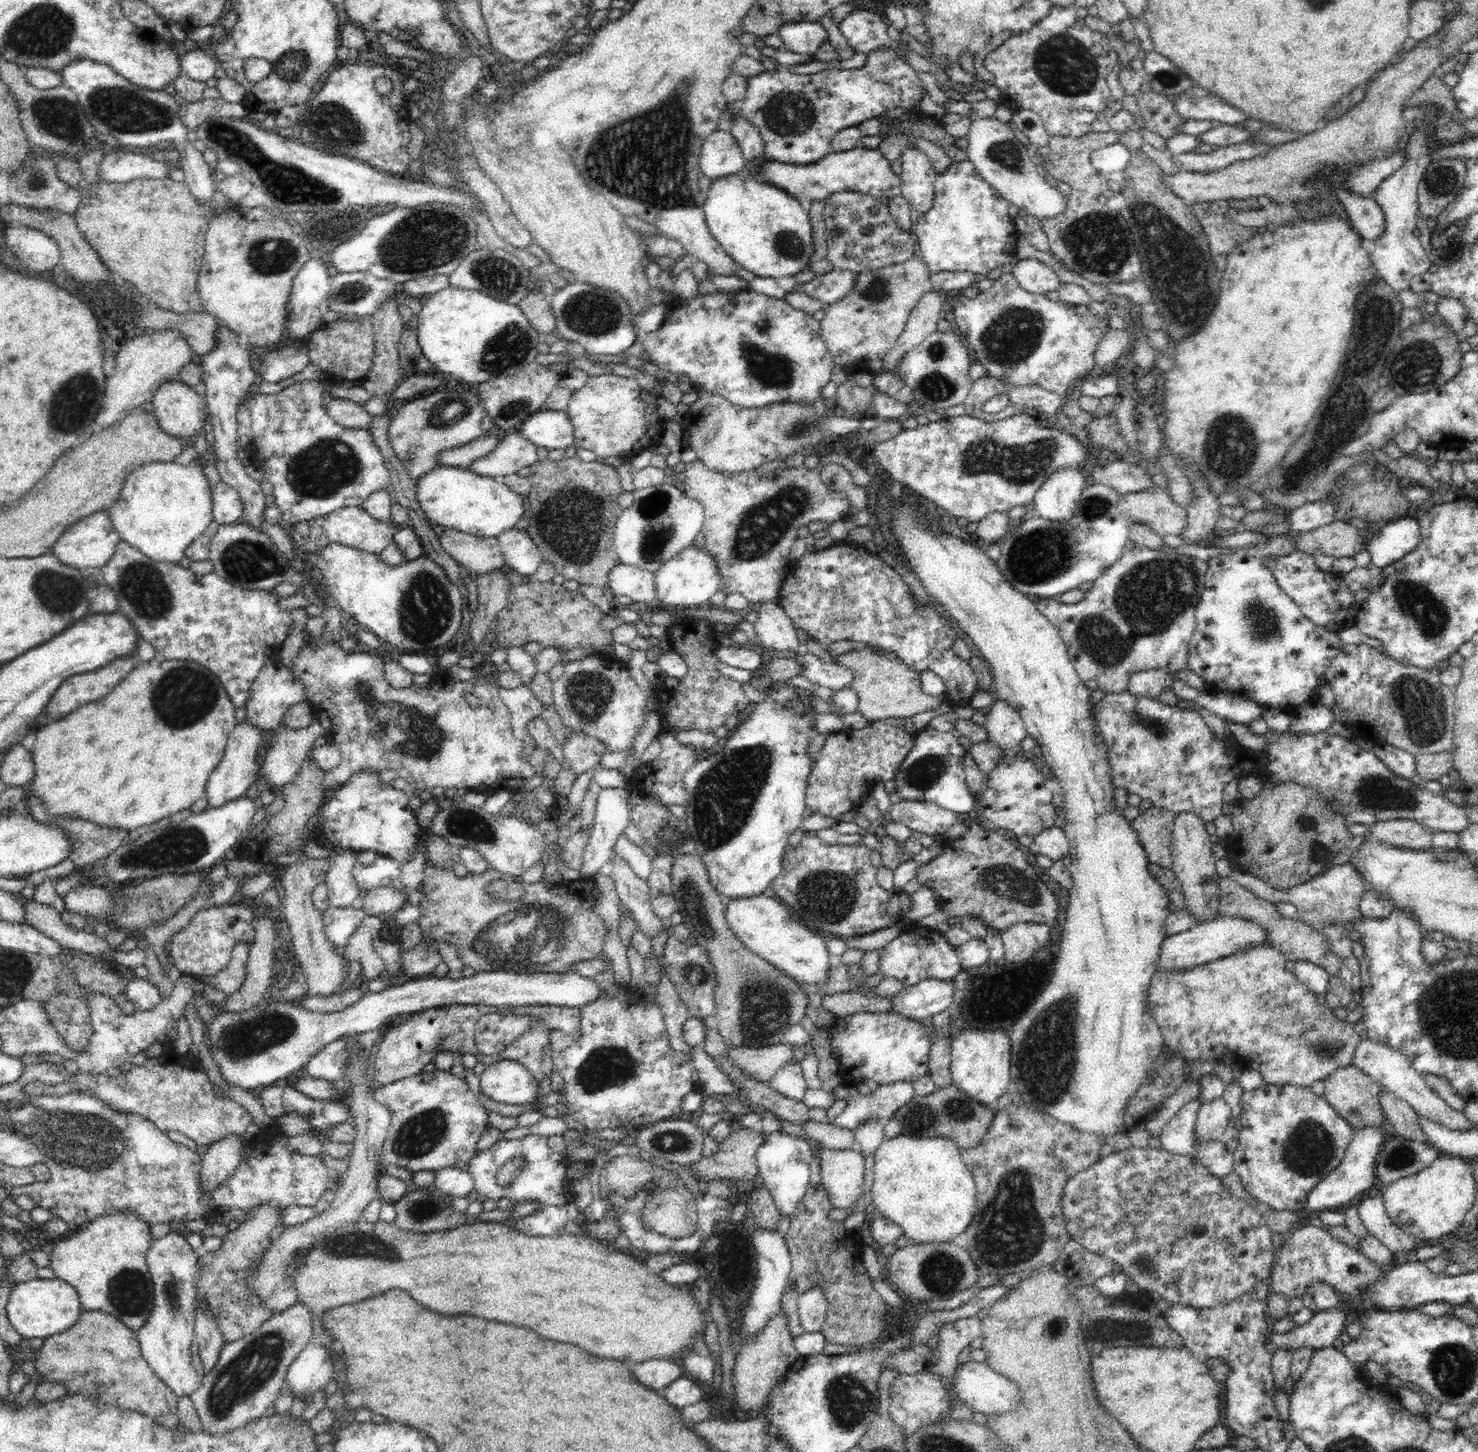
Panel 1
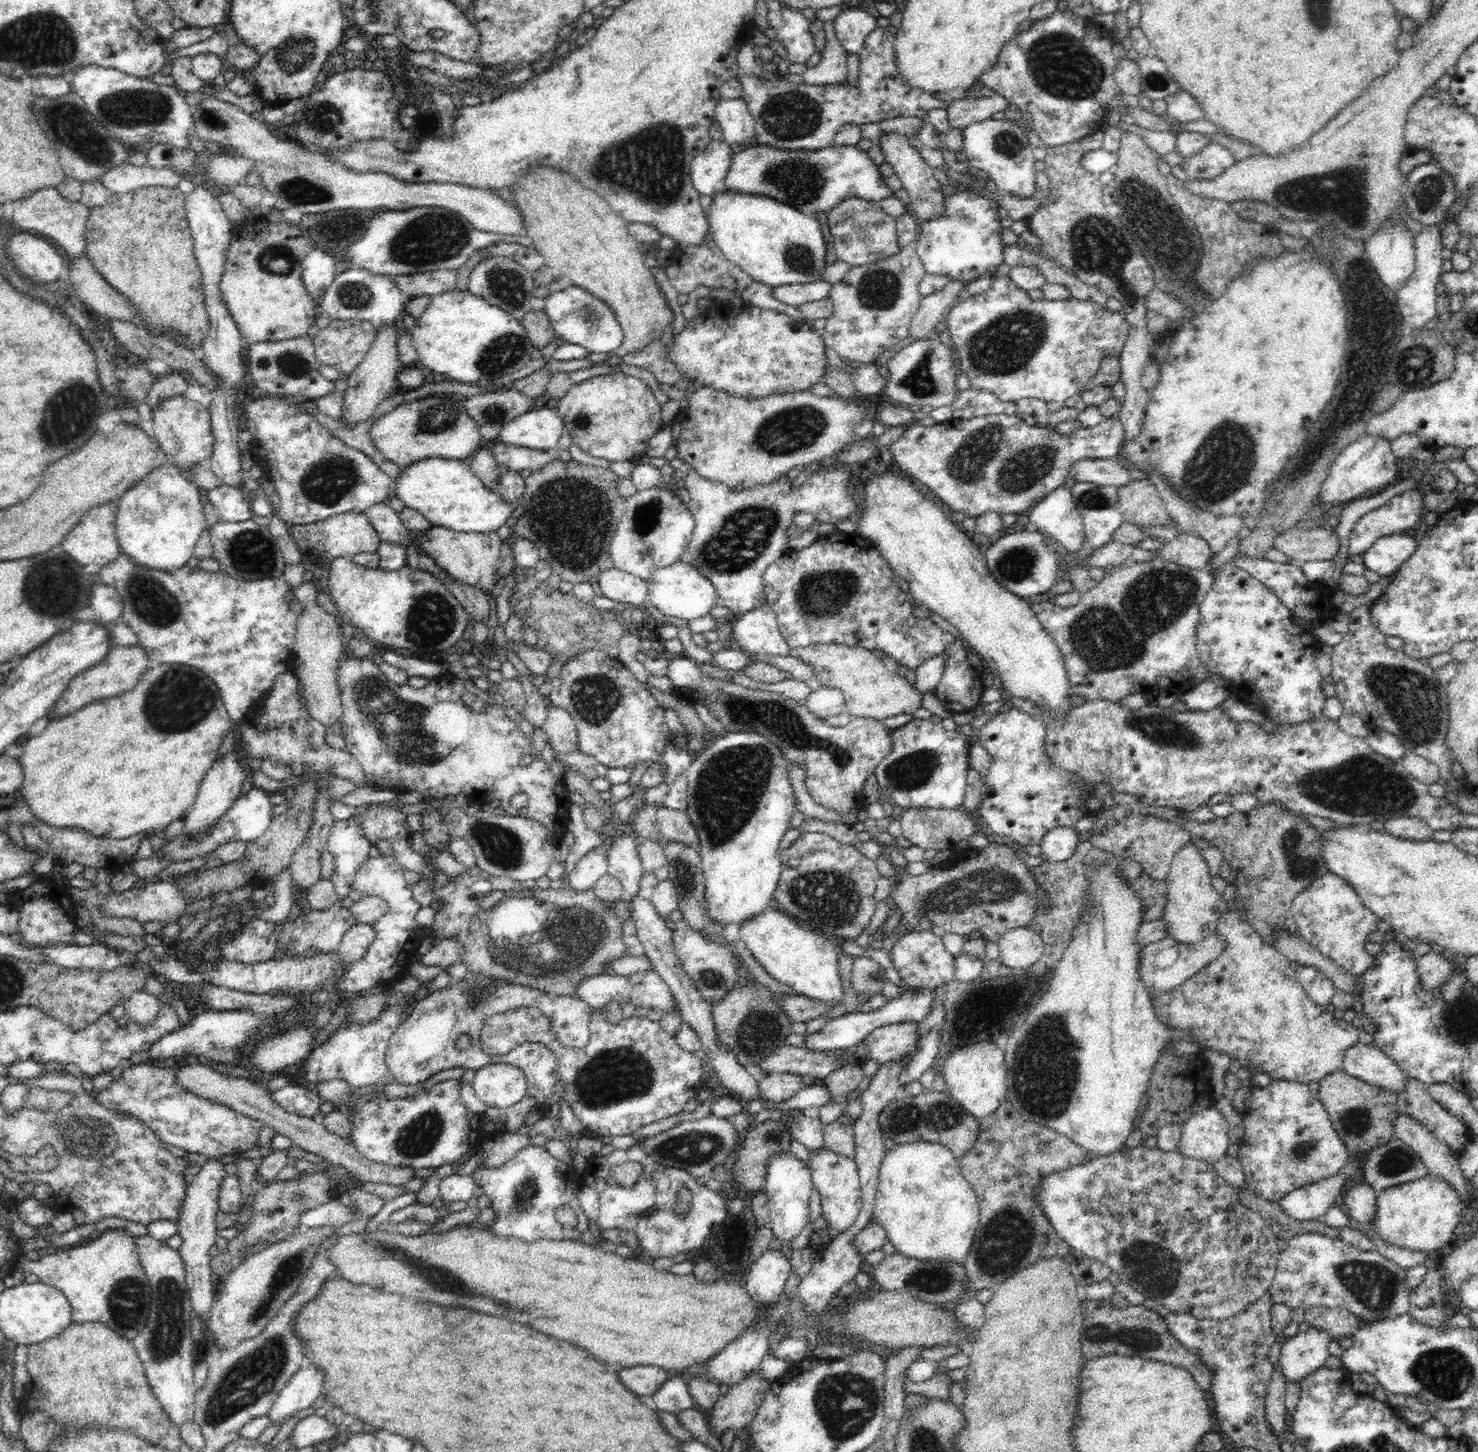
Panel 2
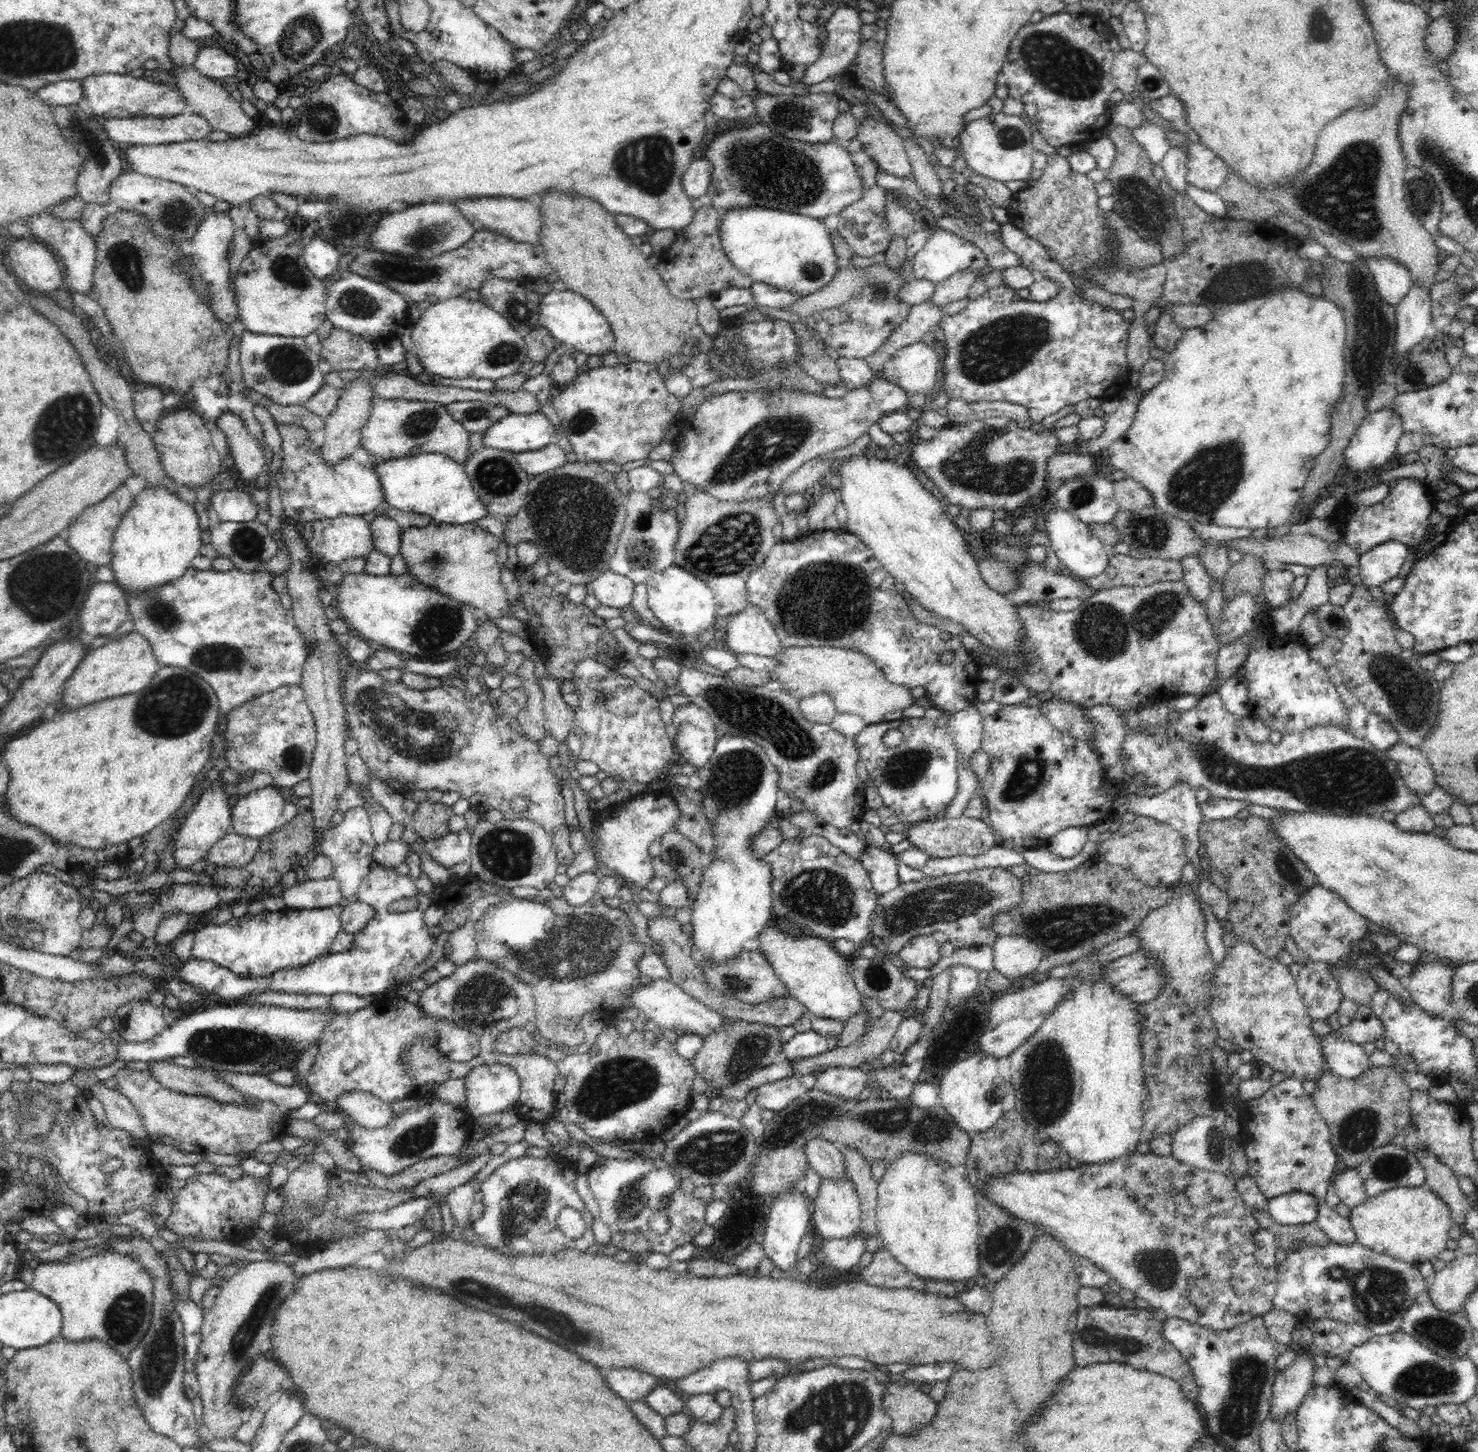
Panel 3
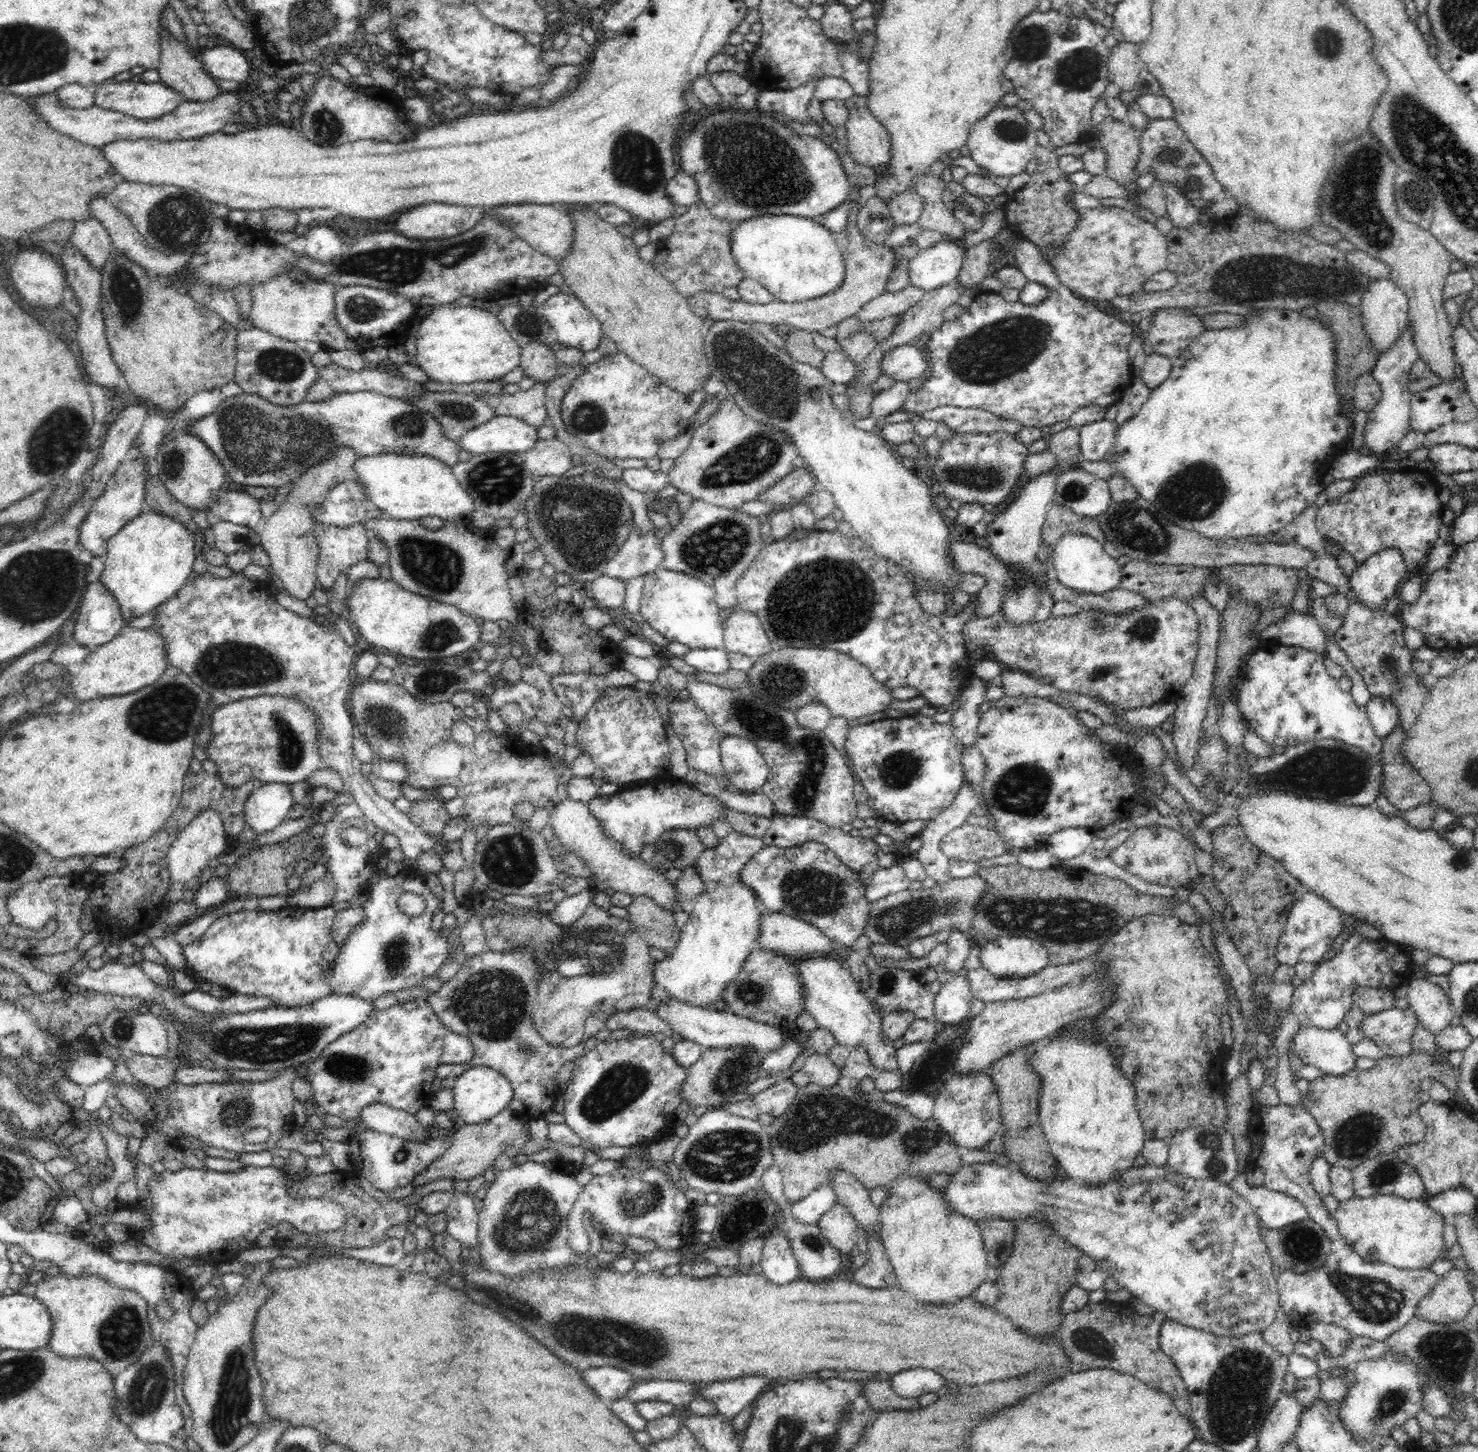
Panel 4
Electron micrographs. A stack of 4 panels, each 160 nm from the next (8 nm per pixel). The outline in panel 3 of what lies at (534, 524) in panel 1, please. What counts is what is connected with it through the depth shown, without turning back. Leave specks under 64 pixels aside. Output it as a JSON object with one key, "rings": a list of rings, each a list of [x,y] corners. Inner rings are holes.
{"rings":[[[575,461],[535,474],[529,480],[527,503],[514,516],[506,519],[502,539],[507,546],[524,541],[533,542],[548,562],[549,573],[556,574],[560,581],[570,584],[590,584],[600,574],[609,571],[610,560],[625,525],[628,493],[620,491],[614,480],[615,475],[602,468],[598,462]]]}

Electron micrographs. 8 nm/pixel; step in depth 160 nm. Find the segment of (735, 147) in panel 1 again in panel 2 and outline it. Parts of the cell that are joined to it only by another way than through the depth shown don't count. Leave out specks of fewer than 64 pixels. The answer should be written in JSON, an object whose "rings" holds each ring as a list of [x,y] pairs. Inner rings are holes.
{"rings":[[[720,139],[710,141],[706,150],[692,159],[690,178],[694,188],[701,195],[708,196],[712,195],[714,190],[722,190],[733,154],[730,145]]]}

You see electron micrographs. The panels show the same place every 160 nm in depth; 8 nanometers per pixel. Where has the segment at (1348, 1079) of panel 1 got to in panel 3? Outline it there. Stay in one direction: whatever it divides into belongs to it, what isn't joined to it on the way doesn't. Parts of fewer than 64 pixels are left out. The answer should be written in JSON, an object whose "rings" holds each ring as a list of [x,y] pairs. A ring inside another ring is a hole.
{"rings":[[[1370,1067],[1364,1074],[1355,1079],[1346,1080],[1336,1076],[1332,1071],[1324,1071],[1314,1079],[1315,1091],[1311,1094],[1316,1110],[1323,1116],[1331,1132],[1331,1143],[1335,1153],[1344,1162],[1346,1168],[1355,1168],[1370,1156],[1371,1152],[1381,1146],[1392,1144],[1395,1136],[1411,1121],[1408,1098],[1412,1089],[1395,1067]]]}

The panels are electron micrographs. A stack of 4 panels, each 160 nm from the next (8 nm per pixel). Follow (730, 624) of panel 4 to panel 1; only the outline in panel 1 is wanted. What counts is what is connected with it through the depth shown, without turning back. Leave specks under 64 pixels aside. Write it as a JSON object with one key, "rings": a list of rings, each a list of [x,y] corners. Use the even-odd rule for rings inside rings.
{"rings":[[[777,600],[761,603],[755,609],[757,618],[753,626],[758,642],[774,650],[794,652],[803,649],[796,637],[793,622]]]}

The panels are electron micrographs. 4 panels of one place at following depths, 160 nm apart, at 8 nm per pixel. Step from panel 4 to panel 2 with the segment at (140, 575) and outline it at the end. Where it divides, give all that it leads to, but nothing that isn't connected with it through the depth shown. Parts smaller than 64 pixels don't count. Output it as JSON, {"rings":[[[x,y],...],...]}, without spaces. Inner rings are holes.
{"rings":[[[175,465],[156,467],[144,478],[133,484],[118,498],[115,533],[121,547],[121,553],[128,556],[137,565],[154,570],[176,570],[186,565],[194,556],[200,534],[206,527],[200,489],[196,481],[188,481],[182,476],[182,470]]]}

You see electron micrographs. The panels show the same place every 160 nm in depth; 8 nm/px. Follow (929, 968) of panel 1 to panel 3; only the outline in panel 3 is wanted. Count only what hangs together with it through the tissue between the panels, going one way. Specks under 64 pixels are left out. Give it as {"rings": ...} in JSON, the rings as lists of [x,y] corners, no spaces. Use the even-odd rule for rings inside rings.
{"rings":[[[920,935],[911,938],[898,953],[909,968],[932,968],[941,958],[940,947],[932,935]]]}

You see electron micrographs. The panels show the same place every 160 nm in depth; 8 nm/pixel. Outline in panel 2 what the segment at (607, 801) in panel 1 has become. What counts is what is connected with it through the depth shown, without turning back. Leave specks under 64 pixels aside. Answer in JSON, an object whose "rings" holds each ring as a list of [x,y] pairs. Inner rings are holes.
{"rings":[[[594,848],[582,856],[568,875],[569,886],[576,892],[593,888],[595,882],[607,873],[606,849]]]}

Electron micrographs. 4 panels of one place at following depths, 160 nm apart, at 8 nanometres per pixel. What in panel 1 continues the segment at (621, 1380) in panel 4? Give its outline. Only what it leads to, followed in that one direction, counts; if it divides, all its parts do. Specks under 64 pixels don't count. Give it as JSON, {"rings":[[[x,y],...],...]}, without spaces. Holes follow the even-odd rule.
{"rings":[[[650,1360],[632,1366],[632,1376],[646,1388],[661,1391],[674,1380],[685,1376],[683,1367],[670,1360]]]}

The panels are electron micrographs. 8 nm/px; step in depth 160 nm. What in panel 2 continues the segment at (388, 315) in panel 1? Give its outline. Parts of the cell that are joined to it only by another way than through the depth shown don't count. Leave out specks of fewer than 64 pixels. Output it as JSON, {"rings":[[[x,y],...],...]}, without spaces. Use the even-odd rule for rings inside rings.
{"rings":[[[394,322],[392,325],[377,331],[375,340],[370,350],[365,355],[364,361],[354,369],[347,379],[348,388],[343,394],[344,414],[340,422],[348,425],[356,425],[368,421],[377,410],[379,404],[394,392],[398,374],[406,367],[400,365],[398,357],[398,335],[400,335],[401,324]]]}

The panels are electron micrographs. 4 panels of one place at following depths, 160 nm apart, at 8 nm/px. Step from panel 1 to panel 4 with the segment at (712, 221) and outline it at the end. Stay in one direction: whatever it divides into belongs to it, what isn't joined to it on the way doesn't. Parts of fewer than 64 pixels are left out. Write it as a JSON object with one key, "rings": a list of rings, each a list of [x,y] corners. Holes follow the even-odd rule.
{"rings":[[[760,214],[760,216],[754,216],[754,218],[738,223],[738,226],[732,230],[730,246],[732,255],[742,269],[744,277],[756,280],[774,296],[775,301],[807,302],[831,294],[844,283],[845,251],[835,241],[833,232],[818,224],[815,219],[808,220],[788,214]]]}

